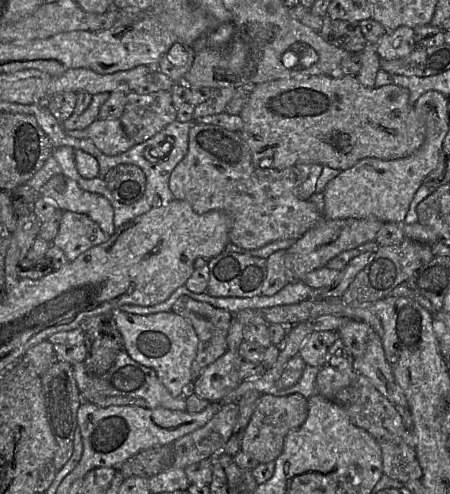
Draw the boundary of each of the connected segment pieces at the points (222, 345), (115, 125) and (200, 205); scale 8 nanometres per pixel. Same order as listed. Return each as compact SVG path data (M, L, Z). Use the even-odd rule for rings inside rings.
M189 296L179 297L171 311L188 320L199 339L191 365L194 382L208 365L228 351L227 335L233 314Z
M95 119L83 130L69 131L68 136L90 139L105 155L114 156L129 150L134 144L126 135L119 119Z
M192 121L188 132L188 150L169 176L169 190L174 199L188 202L197 214L221 211L230 219L229 243L244 250L256 250L279 240L301 238L323 218L310 200L300 200L295 194L297 170L260 169L251 161L249 150L238 132L211 124Z

